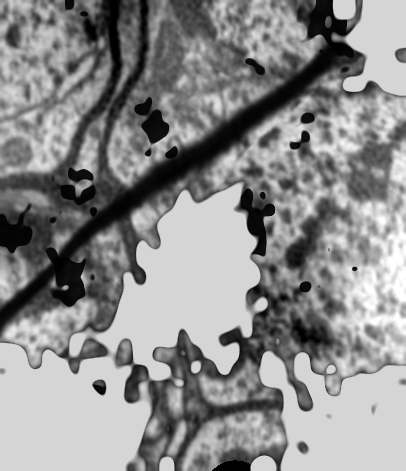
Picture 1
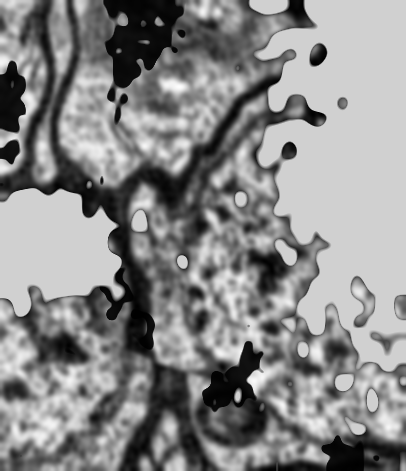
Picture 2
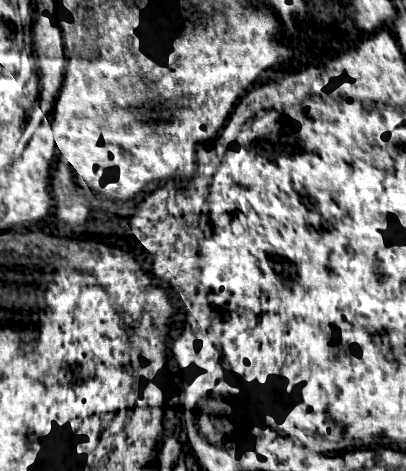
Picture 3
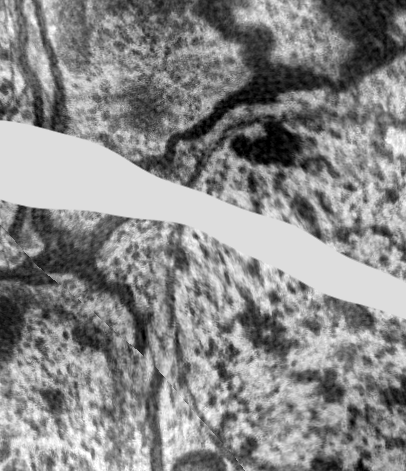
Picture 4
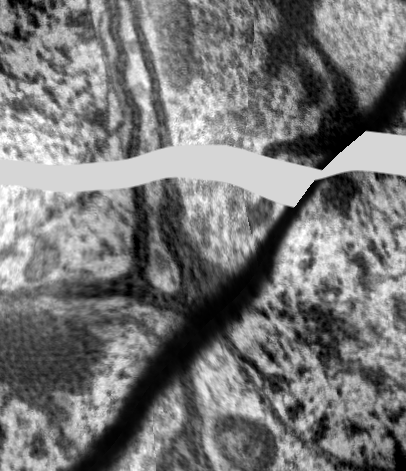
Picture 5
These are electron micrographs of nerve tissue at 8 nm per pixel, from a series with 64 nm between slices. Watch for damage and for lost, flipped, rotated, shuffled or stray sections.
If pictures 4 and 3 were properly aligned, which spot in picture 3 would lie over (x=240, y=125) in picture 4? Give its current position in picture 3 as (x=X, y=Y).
(x=255, y=119)

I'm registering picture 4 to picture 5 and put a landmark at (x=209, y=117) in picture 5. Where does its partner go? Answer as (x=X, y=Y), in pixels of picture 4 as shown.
(x=107, y=84)

